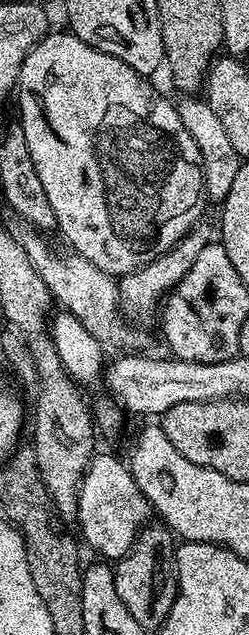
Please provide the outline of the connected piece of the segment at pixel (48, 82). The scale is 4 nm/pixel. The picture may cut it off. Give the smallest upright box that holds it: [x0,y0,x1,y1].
[17,33,205,276]

